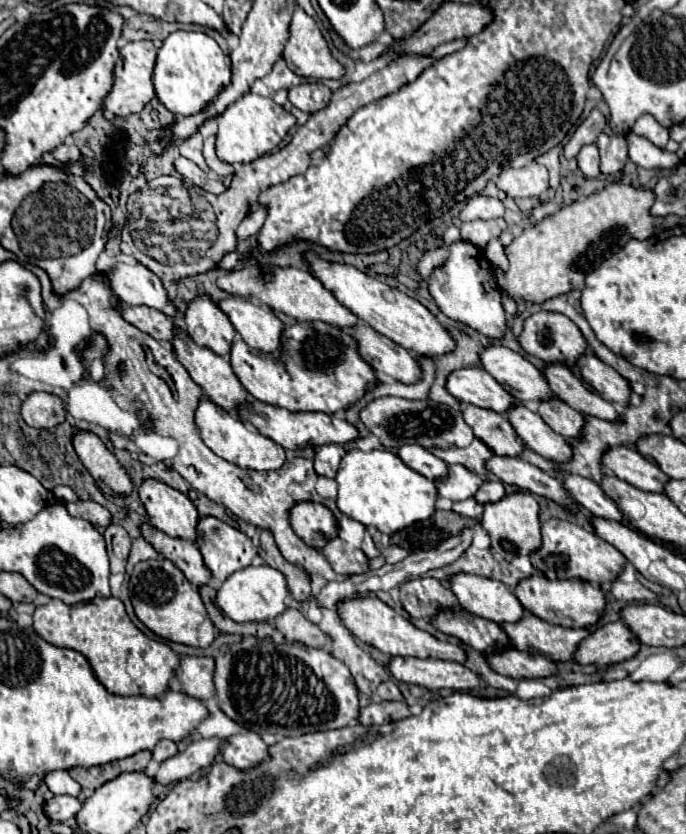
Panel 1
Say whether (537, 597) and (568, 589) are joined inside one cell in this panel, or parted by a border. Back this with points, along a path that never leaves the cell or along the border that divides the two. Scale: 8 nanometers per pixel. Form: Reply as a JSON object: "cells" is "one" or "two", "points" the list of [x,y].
{"cells":"one","points":[[555,600]]}

